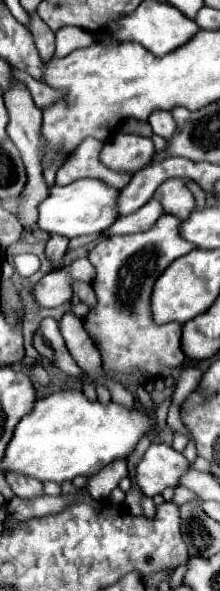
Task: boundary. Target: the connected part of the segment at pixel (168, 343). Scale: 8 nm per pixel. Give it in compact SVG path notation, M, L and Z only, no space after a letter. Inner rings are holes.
M163 215L159 223L145 233L111 235L103 239L87 257L97 271L91 283L97 305L87 313L83 325L89 337L95 339L103 373L109 377L139 375L159 379L185 363L181 351L181 323L157 325L151 315L151 291L155 281L177 257L193 249L193 243L179 237L179 223L175 215Z

